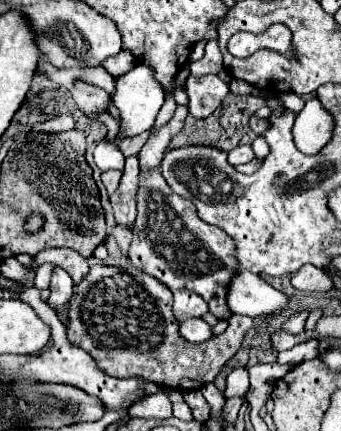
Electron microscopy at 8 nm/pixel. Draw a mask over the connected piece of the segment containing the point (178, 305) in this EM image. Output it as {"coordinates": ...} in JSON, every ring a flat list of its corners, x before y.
{"coordinates":[[181,289,181,291,175,291,173,293,173,313,177,319,193,319,193,317,201,317,205,315,209,309,205,305,205,301,193,293,193,291,187,291,187,289]]}

